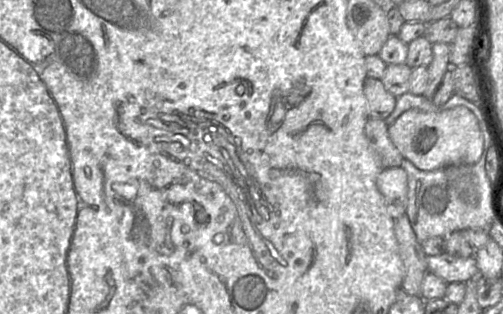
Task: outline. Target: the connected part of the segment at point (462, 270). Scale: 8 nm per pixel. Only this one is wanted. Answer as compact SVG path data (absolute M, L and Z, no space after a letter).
M448 253L427 256L428 272L442 278L447 283L465 282L471 277L477 277L479 270L474 256L465 258L454 257Z

